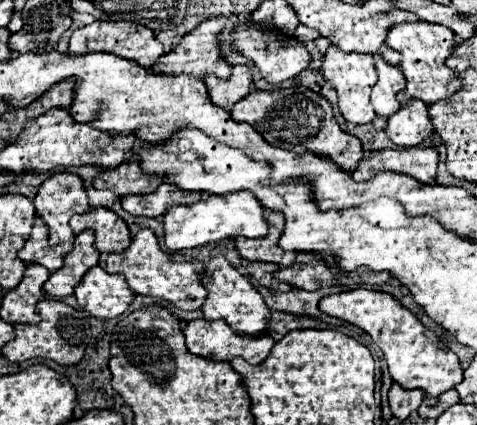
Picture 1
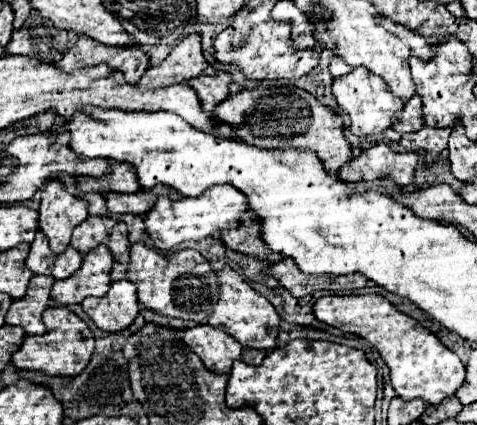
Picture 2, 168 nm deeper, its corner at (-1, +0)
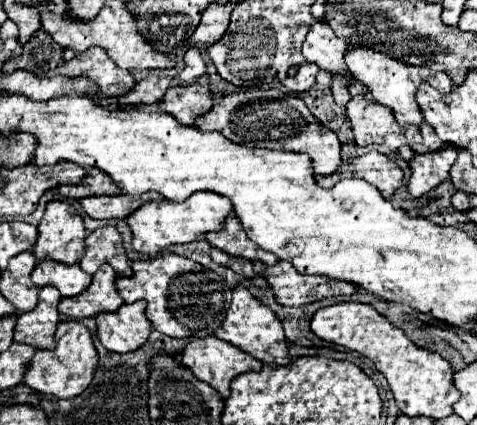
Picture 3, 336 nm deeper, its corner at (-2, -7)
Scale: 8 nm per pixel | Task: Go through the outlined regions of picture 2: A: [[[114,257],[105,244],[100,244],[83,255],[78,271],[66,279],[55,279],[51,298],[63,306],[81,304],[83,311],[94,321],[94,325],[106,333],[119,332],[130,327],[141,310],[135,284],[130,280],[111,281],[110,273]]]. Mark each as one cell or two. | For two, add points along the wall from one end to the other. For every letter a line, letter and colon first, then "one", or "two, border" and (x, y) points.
A: two, border (111, 281), (104, 295), (90, 295), (80, 303)

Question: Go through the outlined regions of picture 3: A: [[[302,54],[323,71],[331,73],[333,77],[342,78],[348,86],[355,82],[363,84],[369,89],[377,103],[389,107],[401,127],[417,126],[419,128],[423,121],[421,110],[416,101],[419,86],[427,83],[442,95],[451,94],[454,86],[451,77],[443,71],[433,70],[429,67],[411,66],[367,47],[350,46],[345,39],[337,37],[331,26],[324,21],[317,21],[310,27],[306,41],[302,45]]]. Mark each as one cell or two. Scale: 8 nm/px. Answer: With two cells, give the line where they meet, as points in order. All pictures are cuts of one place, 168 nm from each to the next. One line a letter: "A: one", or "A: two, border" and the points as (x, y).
A: two, border (350, 46), (345, 54), (344, 62), (350, 75), (356, 81)

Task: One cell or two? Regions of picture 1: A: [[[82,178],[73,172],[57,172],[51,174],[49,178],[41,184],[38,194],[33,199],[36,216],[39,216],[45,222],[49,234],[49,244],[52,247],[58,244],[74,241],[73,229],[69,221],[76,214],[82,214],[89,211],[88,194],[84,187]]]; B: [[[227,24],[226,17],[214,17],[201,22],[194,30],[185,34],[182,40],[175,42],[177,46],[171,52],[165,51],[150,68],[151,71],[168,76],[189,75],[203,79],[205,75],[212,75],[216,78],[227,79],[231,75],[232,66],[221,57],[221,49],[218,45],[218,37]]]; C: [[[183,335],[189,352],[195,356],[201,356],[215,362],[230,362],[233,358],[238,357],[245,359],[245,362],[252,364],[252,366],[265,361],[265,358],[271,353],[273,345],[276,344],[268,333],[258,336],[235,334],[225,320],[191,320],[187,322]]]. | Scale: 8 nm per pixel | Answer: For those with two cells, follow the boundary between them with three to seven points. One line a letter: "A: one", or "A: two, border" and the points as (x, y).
A: one
B: one
C: one

